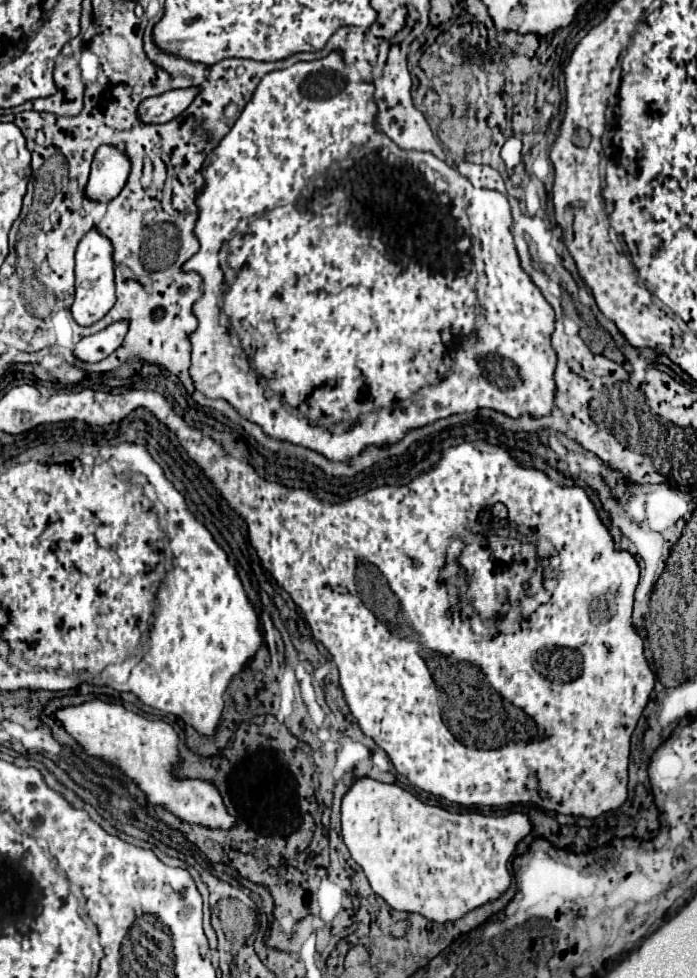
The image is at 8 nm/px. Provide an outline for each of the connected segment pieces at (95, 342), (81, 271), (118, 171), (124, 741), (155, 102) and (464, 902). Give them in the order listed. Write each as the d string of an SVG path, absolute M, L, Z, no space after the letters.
M129 321L111 323L111 325L105 327L103 331L95 333L95 335L89 335L89 337L83 337L83 339L75 345L73 353L75 353L75 357L79 357L81 361L89 361L89 363L101 361L101 359L109 357L115 349L119 349L119 345L123 343L127 331L129 331Z
M91 229L79 243L77 253L75 253L77 265L75 265L75 275L77 275L77 291L75 291L75 301L71 305L73 319L79 325L93 325L101 317L109 313L109 309L115 305L115 261L113 261L113 245L111 241L101 235L97 229Z
M101 145L93 159L89 185L85 191L87 197L101 203L109 203L125 187L129 171L131 161L123 149L115 145Z
M99 699L77 707L65 707L57 711L57 719L63 723L67 733L85 747L89 755L103 757L121 767L121 771L135 779L141 791L147 791L149 801L163 805L179 819L189 823L199 823L211 829L231 829L235 825L233 817L225 813L225 805L217 789L211 783L201 779L177 781L173 769L179 761L177 755L177 733L165 721L151 721L133 711L127 711L123 705L111 705Z
M187 87L187 89L171 89L157 97L149 97L139 105L141 121L167 123L177 115L181 115L197 95L199 87Z
M359 779L357 783L353 783L353 787L347 791L347 795L343 797L343 803L341 803L341 835L345 833L345 845L349 847L351 851L351 857L361 865L361 869L365 871L369 883L371 883L371 889L383 897L393 909L397 911L407 911L407 913L421 913L425 915L429 921L437 921L437 923L445 923L445 921L455 921L455 919L461 919L463 915L467 915L469 911L489 903L489 901L495 901L499 895L505 893L505 889L511 885L511 879L509 879L509 869L507 869L507 861L511 859L511 855L515 853L515 847L517 843L531 831L531 823L527 819L527 815L523 813L509 813L509 815L481 815L481 813L449 813L441 807L431 807L431 805L425 805L421 803L415 795L411 795L409 791L401 789L399 785L387 785L387 783L381 783L381 781L375 781L375 779Z

